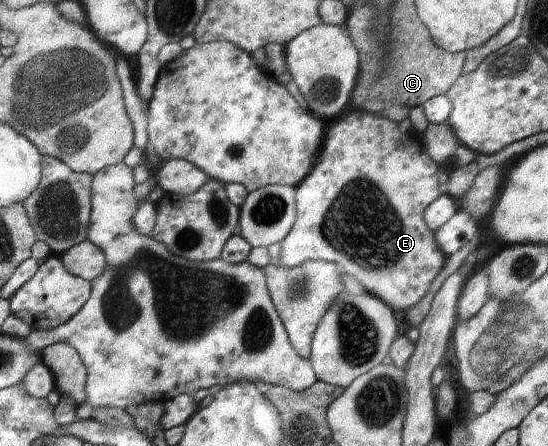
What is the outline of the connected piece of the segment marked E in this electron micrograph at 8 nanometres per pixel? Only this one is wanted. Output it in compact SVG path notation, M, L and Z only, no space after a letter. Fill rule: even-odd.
M356 109L349 110L351 114L343 120L339 120L335 126L331 126L330 132L327 132L327 137L324 137L321 152L315 160L314 168L310 175L300 183L296 190L296 220L291 228L291 231L281 242L281 254L276 261L281 267L291 269L299 267L301 264L307 263L309 260L321 260L326 262L337 262L345 268L347 274L353 274L371 294L379 296L381 300L387 300L387 304L391 304L391 308L395 310L407 310L413 304L417 304L423 298L423 294L429 290L431 280L439 274L439 270L445 264L445 258L441 254L441 249L433 238L433 232L429 230L429 226L425 226L423 222L423 210L430 207L435 200L439 199L439 168L433 160L427 156L427 152L419 146L417 138L413 138L413 132L401 134L399 124L393 122L391 128L391 120L386 117L375 116L373 113Z

